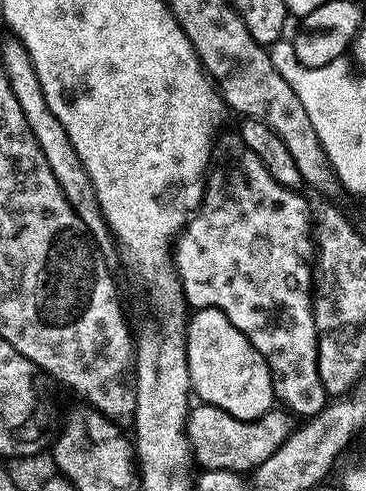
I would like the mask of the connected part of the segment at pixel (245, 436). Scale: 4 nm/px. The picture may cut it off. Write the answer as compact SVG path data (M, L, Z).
M198 402L196 405L190 406L189 416L185 418L185 432L189 438L189 450L196 466L198 463L198 468L206 471L252 473L257 470L259 465L263 465L263 461L267 461L267 457L271 457L271 453L275 453L275 449L279 449L279 445L283 445L283 441L287 441L291 430L291 422L289 423L288 418L290 419L290 416L284 410L274 409L258 419L239 421L235 417L231 417L231 413L227 413L215 405Z

